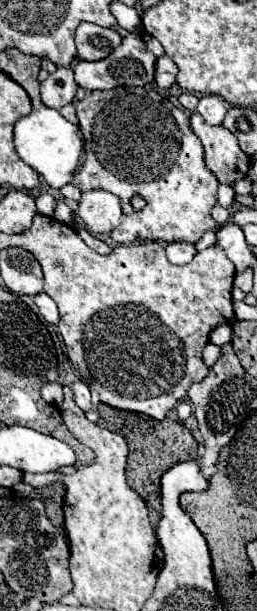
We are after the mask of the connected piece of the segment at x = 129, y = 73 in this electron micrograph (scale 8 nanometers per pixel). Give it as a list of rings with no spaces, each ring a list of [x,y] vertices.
[[[137,33],[123,37],[123,43],[101,61],[79,61],[75,67],[75,83],[87,91],[95,89],[113,89],[117,85],[147,85],[155,77],[155,55],[147,49],[145,41]]]

